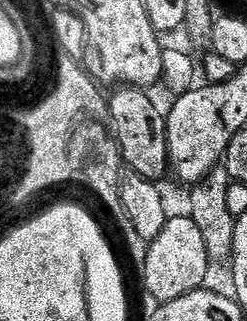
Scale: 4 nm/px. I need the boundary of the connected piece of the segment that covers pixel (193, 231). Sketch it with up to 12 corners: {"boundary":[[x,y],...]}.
{"boundary":[[187,214],[148,244],[144,288],[165,304],[201,291],[208,251]]}

